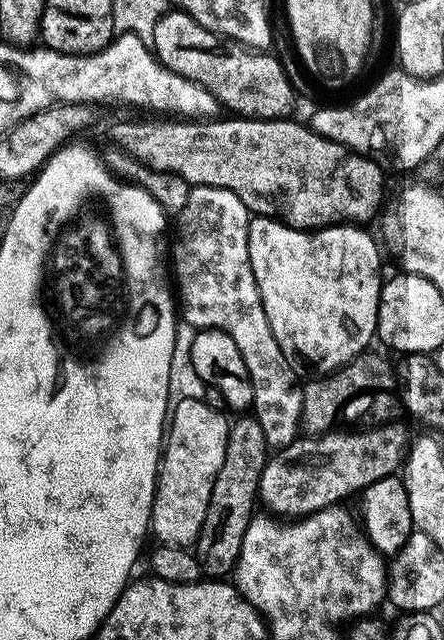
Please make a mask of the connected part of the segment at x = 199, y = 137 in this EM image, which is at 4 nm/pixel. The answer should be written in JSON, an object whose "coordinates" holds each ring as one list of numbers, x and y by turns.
{"coordinates":[[240,115,229,117,230,121,222,119,149,119,153,121,117,121,110,127,109,133,113,136,115,144,121,148,128,156,134,157,137,161,142,161,149,169,155,169,160,173,174,173,179,175,191,187,199,185,210,185,219,189,226,189,235,195,249,208,250,214,258,217,271,217,275,221,281,221,292,229,303,229,306,231,316,231,327,229,331,225,347,225,350,223,369,223,380,214,383,202,386,200,385,177,386,170,380,165,376,165,372,159,364,153,357,153,354,149,349,149,343,143,335,143,323,135,319,135,308,124,300,125,294,119,278,119,276,121,259,121]]}

